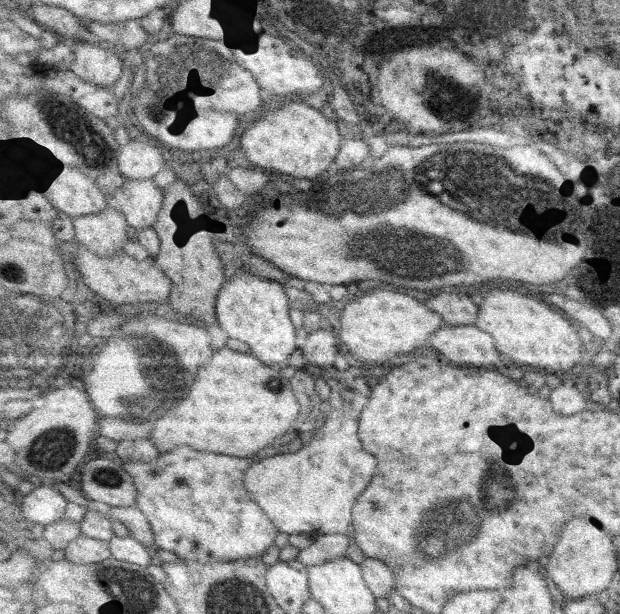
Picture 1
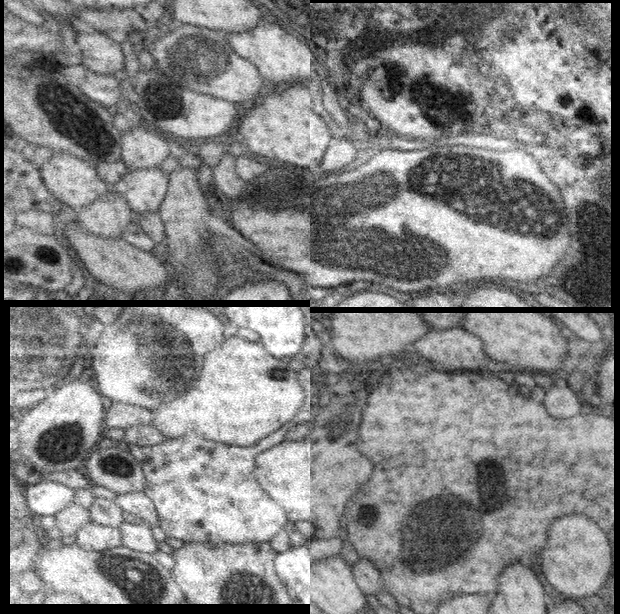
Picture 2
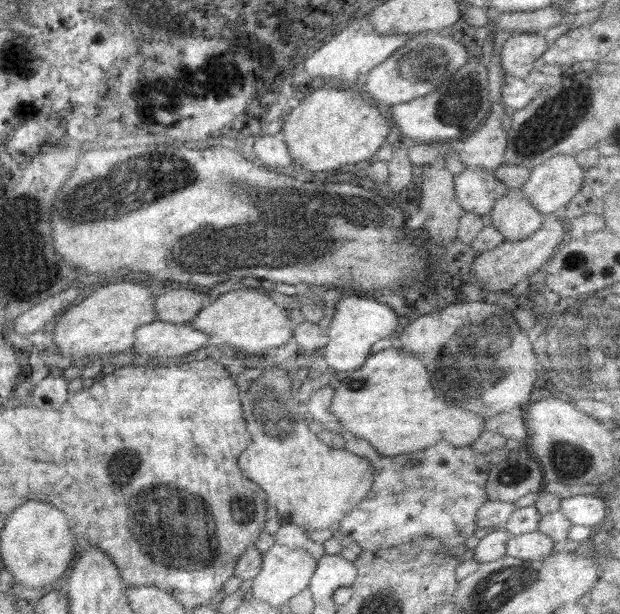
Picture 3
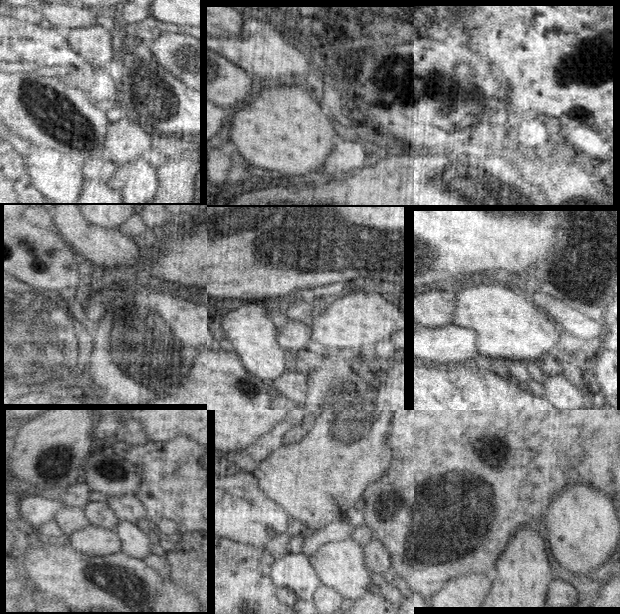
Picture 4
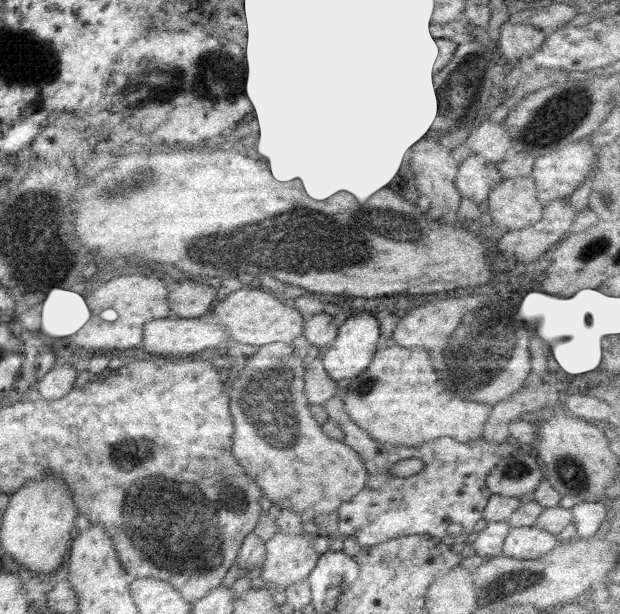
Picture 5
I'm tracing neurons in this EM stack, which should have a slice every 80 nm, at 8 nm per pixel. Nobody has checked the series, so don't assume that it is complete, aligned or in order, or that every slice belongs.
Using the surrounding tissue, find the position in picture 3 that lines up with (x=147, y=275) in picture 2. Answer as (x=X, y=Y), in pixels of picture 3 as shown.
(x=476, y=282)

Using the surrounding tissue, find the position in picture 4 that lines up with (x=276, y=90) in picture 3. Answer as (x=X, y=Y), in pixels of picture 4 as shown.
(x=343, y=96)

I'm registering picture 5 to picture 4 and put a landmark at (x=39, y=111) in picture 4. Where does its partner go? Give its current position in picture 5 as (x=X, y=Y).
(x=573, y=113)

